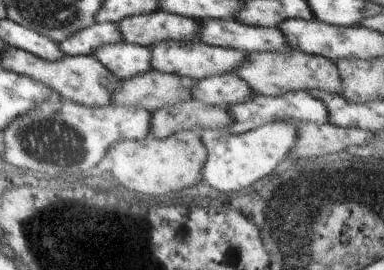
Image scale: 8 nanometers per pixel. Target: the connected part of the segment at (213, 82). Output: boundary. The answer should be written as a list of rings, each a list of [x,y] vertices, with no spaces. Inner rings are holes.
[[[224,73],[200,79],[191,88],[191,98],[213,106],[228,108],[255,97],[254,88],[237,73]]]

